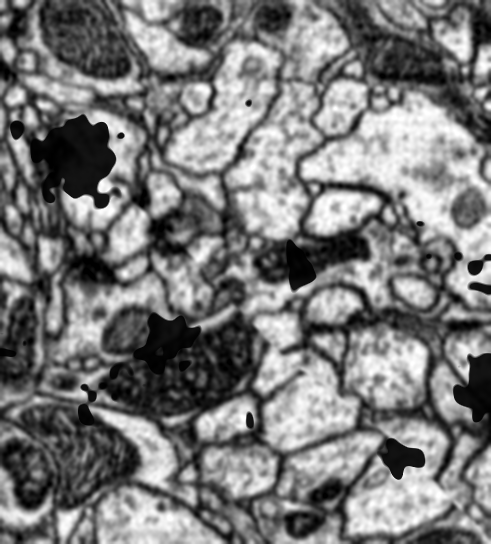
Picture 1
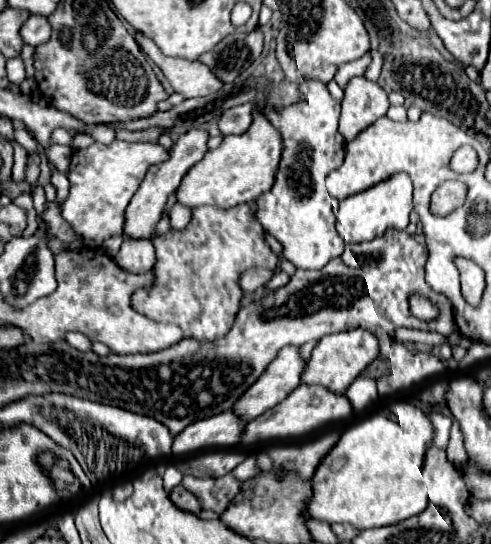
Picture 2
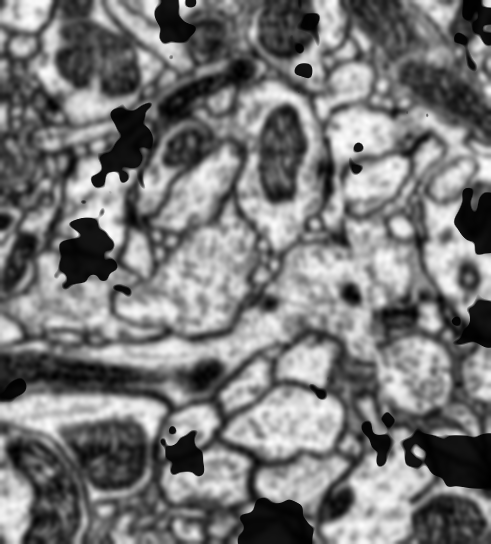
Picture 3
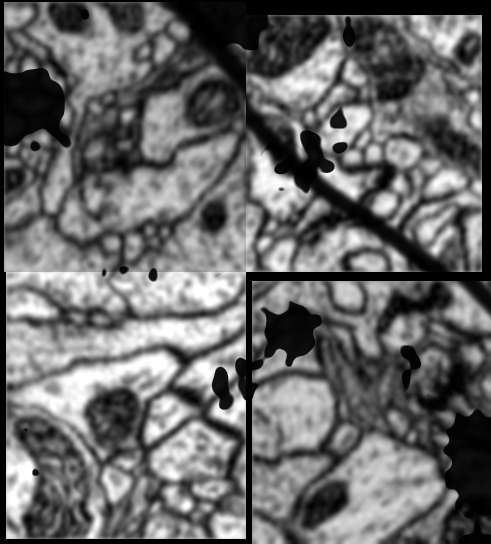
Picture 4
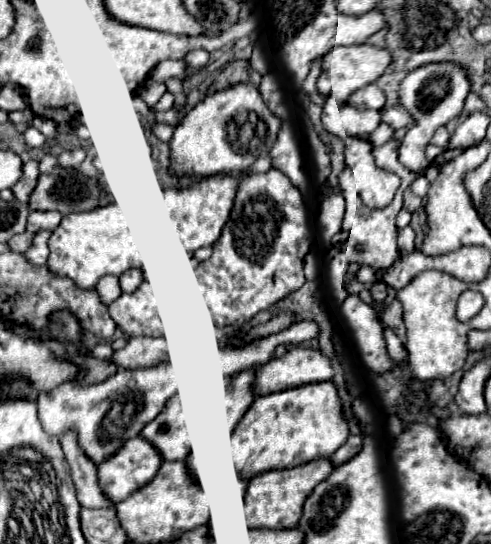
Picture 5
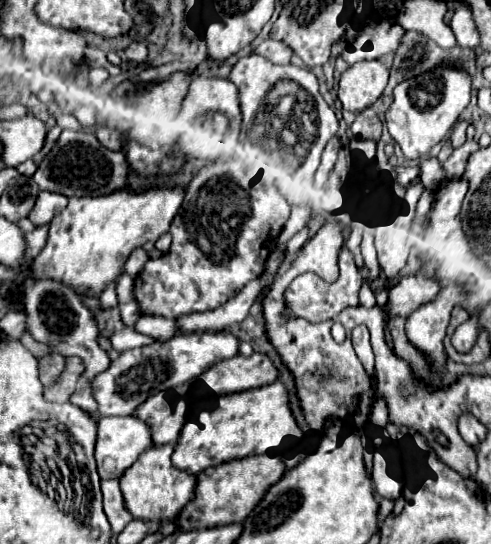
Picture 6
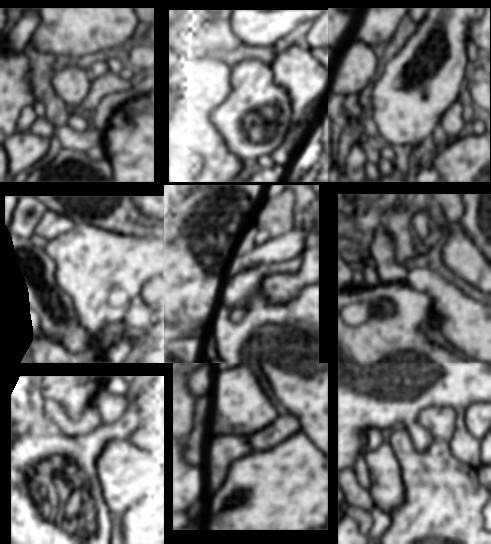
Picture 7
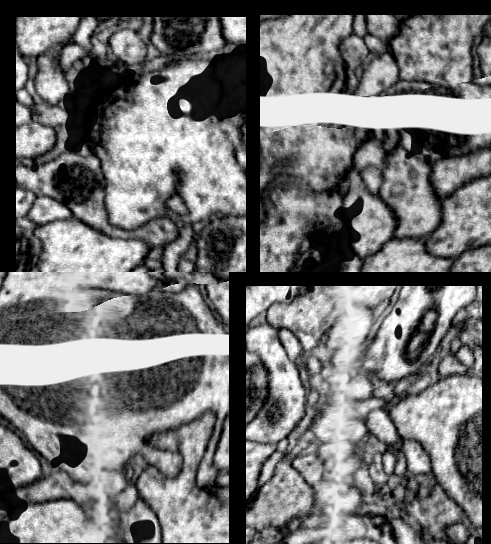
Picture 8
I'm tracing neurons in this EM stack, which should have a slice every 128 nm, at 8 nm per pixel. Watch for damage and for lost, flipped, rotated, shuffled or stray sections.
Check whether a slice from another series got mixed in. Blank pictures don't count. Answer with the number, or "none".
none

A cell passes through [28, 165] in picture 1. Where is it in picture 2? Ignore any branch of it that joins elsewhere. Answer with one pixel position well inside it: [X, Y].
[4, 126]

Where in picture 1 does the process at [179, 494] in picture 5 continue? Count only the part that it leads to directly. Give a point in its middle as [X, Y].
[236, 471]

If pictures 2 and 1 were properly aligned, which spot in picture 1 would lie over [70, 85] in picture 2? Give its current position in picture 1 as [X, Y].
[44, 51]

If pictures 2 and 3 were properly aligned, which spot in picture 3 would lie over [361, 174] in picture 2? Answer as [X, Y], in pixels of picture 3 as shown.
[341, 156]

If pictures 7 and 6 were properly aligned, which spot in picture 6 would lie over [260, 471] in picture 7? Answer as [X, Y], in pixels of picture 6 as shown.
[280, 496]

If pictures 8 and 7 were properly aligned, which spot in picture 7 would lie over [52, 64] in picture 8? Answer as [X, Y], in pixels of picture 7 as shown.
[69, 71]

